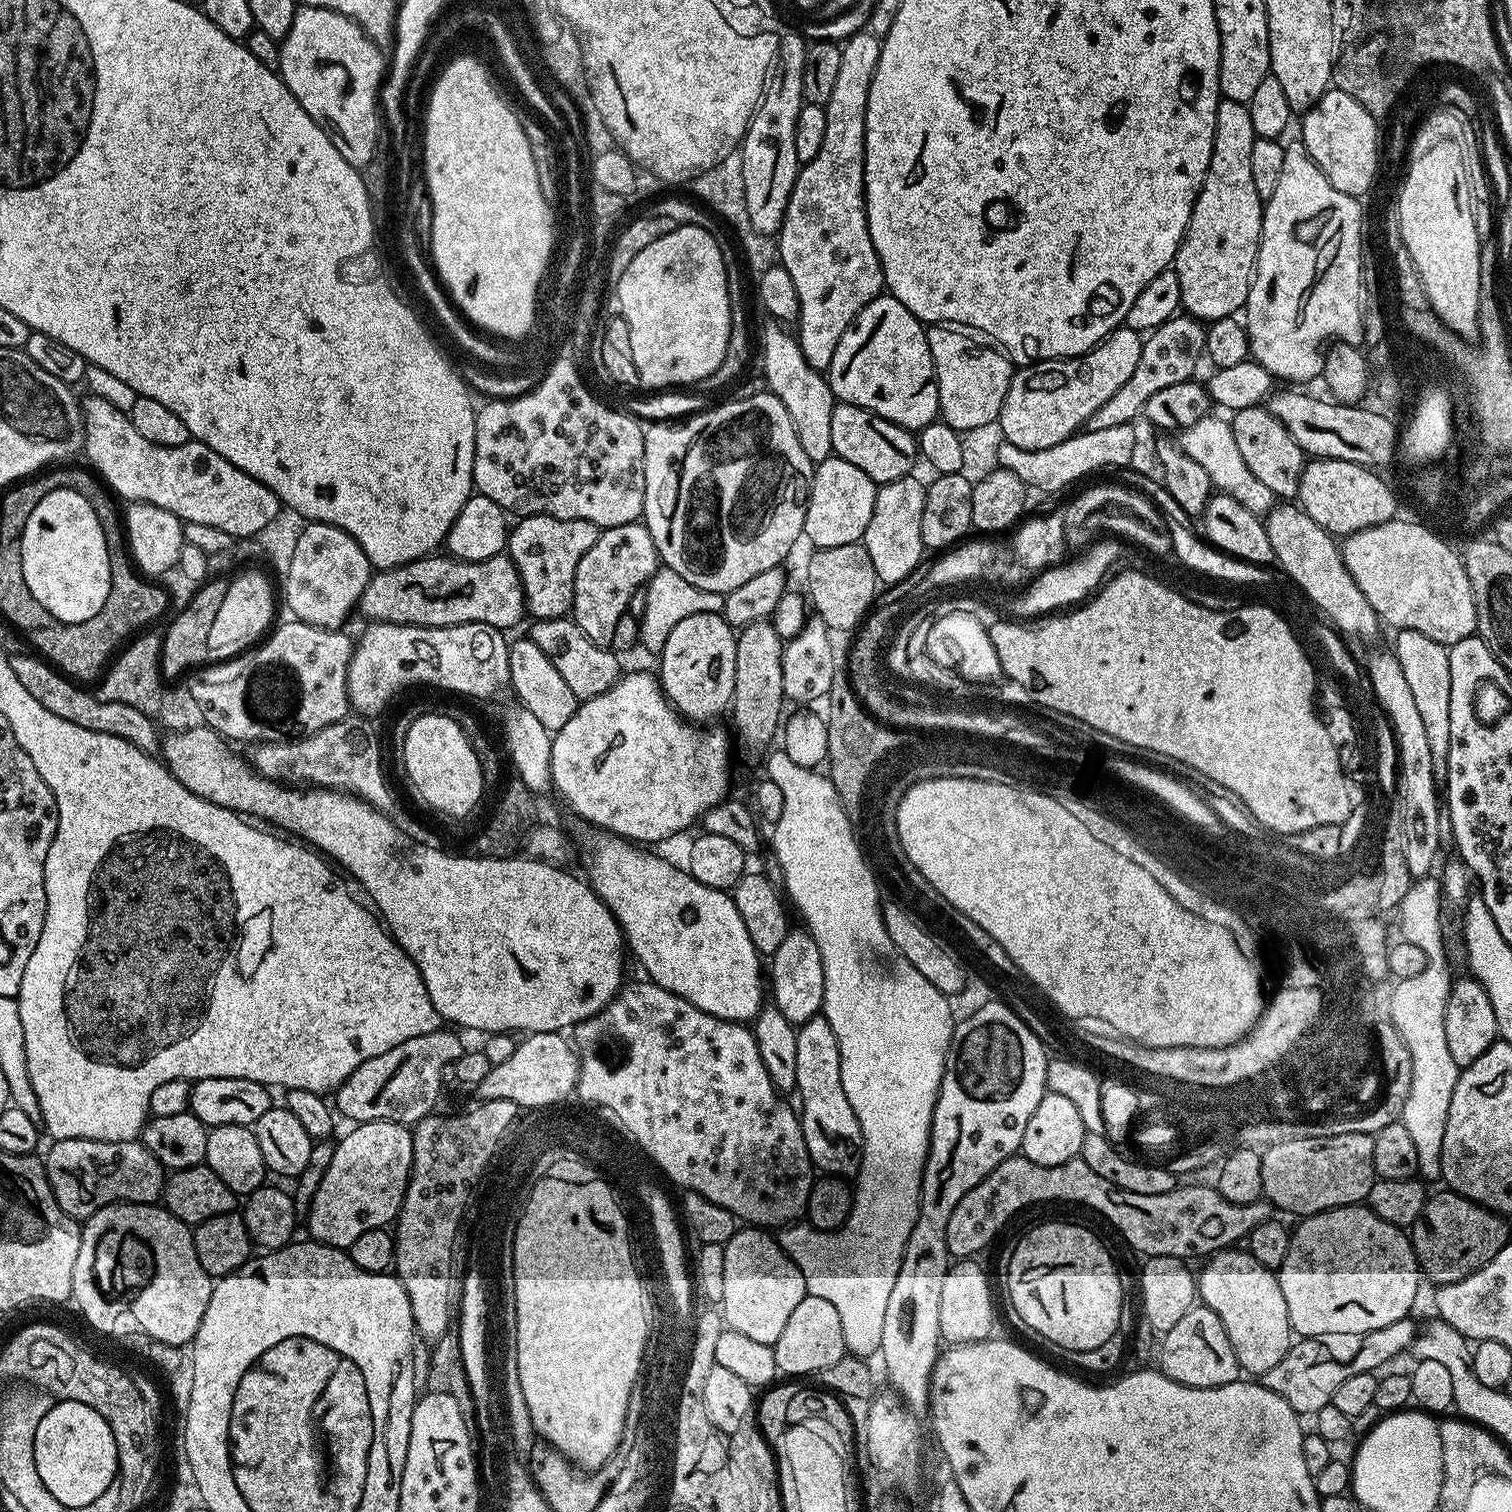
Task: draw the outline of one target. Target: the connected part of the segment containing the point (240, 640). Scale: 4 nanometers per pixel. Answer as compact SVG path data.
M244 572L241 576L235 576L231 577L226 599L218 609L218 618L214 618L210 638L206 638L208 660L212 662L239 656L241 652L253 647L273 627L272 611L276 608L276 596L272 593L272 584L268 581L267 574Z

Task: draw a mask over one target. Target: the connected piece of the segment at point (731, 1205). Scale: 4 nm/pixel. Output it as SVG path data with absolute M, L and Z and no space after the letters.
M651 982L644 984L625 983L615 998L606 1007L588 1020L583 1020L574 1029L574 1047L580 1062L580 1076L576 1079L577 1097L581 1096L588 1104L596 1108L605 1108L630 1135L636 1139L635 1147L647 1159L652 1159L670 1179L681 1184L681 1189L697 1192L710 1202L718 1202L726 1210L730 1210L741 1221L752 1226L768 1226L764 1224L784 1224L795 1221L796 1216L808 1207L808 1196L814 1183L814 1165L806 1150L806 1138L802 1134L800 1117L797 1109L787 1104L785 1097L776 1091L774 1082L770 1082L770 1074L766 1074L766 1066L762 1066L762 1054L758 1054L758 1042L753 1029L735 1020L714 1018L714 1014L706 1014L698 1010L686 998L678 998L670 990L662 990L662 986Z

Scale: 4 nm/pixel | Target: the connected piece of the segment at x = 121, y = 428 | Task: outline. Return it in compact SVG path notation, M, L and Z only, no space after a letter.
M89 395L87 399L88 401L85 399L82 404L83 451L88 452L88 460L93 464L91 467L98 473L99 479L121 501L124 499L124 502L153 504L162 510L170 510L170 514L174 514L184 524L202 522L202 526L218 526L218 530L226 530L226 534L234 538L259 537L262 529L273 523L282 509L280 499L265 484L258 482L214 450L210 450L210 446L191 438L182 446L158 446L154 442L146 442L146 438L142 438L138 430L134 430L129 413L116 409L105 398Z

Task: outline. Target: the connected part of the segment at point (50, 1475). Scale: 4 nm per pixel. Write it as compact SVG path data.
M60 1400L38 1422L34 1466L61 1509L89 1505L117 1479L118 1454L106 1418L82 1402Z

